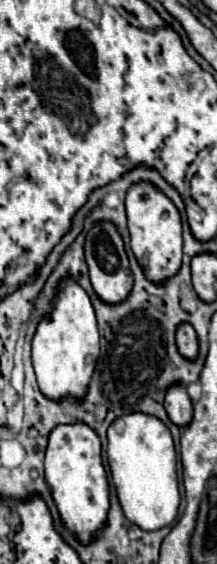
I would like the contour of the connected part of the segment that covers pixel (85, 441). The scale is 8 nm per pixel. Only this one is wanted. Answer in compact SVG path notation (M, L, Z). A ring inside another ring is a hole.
M87 423L57 425L49 435L45 453L45 481L53 491L55 505L63 523L81 543L89 543L91 535L105 525L109 511L109 485L101 463L101 441Z

